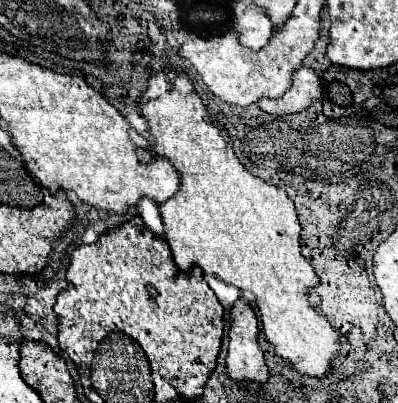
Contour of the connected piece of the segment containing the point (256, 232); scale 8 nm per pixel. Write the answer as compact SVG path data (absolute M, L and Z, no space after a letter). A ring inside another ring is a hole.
M175 69L153 73L147 81L147 89L141 93L139 109L153 137L153 145L149 149L137 149L137 157L143 163L149 163L157 155L165 157L179 173L179 191L165 203L157 205L163 219L165 239L177 267L189 271L193 265L199 265L203 273L215 273L223 281L237 285L241 291L253 291L259 307L259 321L277 355L281 355L301 373L311 377L327 375L331 361L339 351L339 331L335 331L305 297L309 289L319 283L319 277L315 275L311 263L301 255L301 225L289 195L283 189L277 189L275 185L251 175L241 165L227 129L223 123L211 121L211 115L207 113L201 97L195 93L187 73L179 73Z

